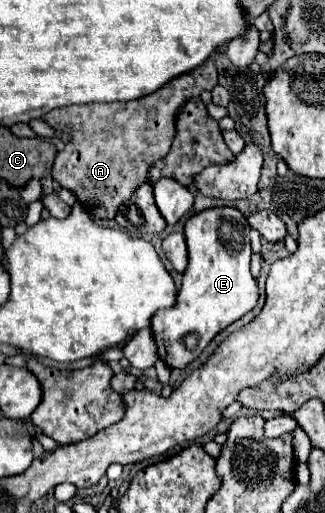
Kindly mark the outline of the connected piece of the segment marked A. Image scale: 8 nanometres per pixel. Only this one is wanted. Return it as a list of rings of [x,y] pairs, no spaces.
[[[211,56],[201,66],[185,72],[149,96],[133,102],[81,104],[51,110],[43,116],[59,132],[69,132],[73,140],[57,154],[53,178],[61,188],[71,190],[79,202],[89,206],[95,220],[115,220],[119,206],[129,200],[137,186],[149,182],[149,166],[163,158],[175,136],[177,110],[191,98],[217,86],[217,66]]]

